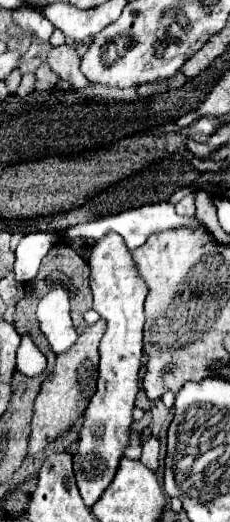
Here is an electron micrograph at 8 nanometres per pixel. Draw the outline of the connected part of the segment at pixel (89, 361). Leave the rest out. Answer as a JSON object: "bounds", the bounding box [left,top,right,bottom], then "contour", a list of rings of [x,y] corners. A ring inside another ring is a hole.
{"bounds":[29,318,107,454],"contour":[[[101,318],[97,324],[87,326],[85,332],[77,338],[77,342],[69,348],[69,352],[59,354],[53,374],[49,374],[41,386],[41,392],[35,400],[35,416],[31,424],[31,440],[29,440],[29,454],[43,450],[49,442],[53,442],[63,430],[71,424],[81,424],[81,412],[85,412],[85,404],[89,404],[91,394],[95,392],[97,382],[97,364],[99,364],[99,342],[103,338],[107,322]]]}

